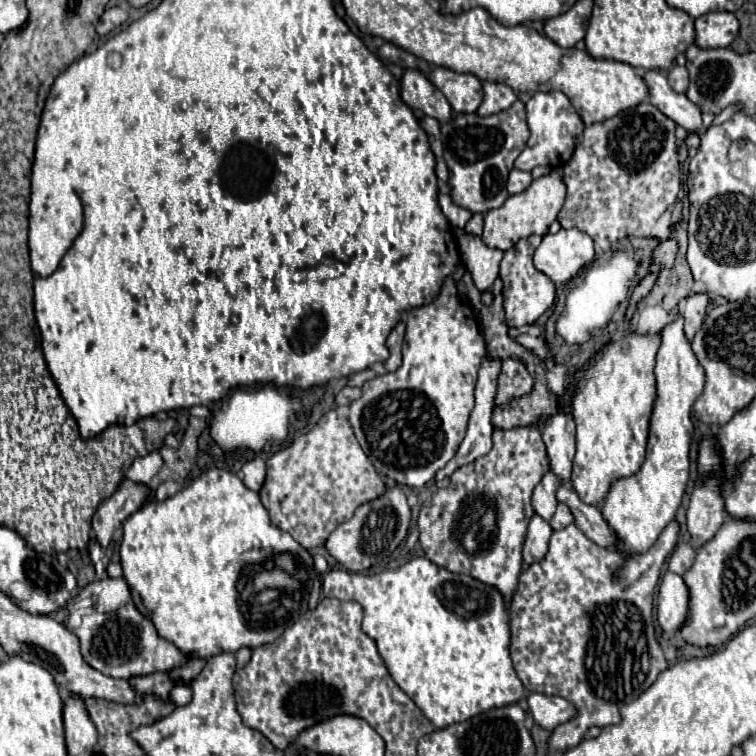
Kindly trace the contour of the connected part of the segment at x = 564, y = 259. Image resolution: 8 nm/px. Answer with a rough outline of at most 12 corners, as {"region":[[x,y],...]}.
{"region":[[585,232],[543,236],[533,260],[565,284],[595,256]]}

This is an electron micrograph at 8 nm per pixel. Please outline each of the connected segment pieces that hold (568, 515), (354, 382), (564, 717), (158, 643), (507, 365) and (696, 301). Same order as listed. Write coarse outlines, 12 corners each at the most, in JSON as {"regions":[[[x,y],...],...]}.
{"regions":[[[559,504],[551,518],[551,528],[569,526],[573,522],[573,512]],[[371,368],[352,375],[347,385],[362,387],[377,374]],[[533,692],[527,702],[535,724],[549,732],[575,716],[561,696]],[[133,598],[83,616],[85,662],[113,678],[185,666]],[[503,360],[495,406],[509,406],[533,390],[521,360]],[[691,294],[683,304],[685,338],[691,342],[707,314],[709,296]]]}

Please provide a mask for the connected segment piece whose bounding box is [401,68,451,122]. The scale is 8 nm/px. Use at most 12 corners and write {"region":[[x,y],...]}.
{"region":[[409,68],[401,78],[407,106],[447,122],[451,106],[429,78]]}

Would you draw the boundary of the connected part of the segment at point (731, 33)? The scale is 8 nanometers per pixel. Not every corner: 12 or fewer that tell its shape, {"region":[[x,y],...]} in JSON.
{"region":[[731,12],[695,18],[699,48],[727,48],[739,32]]}

